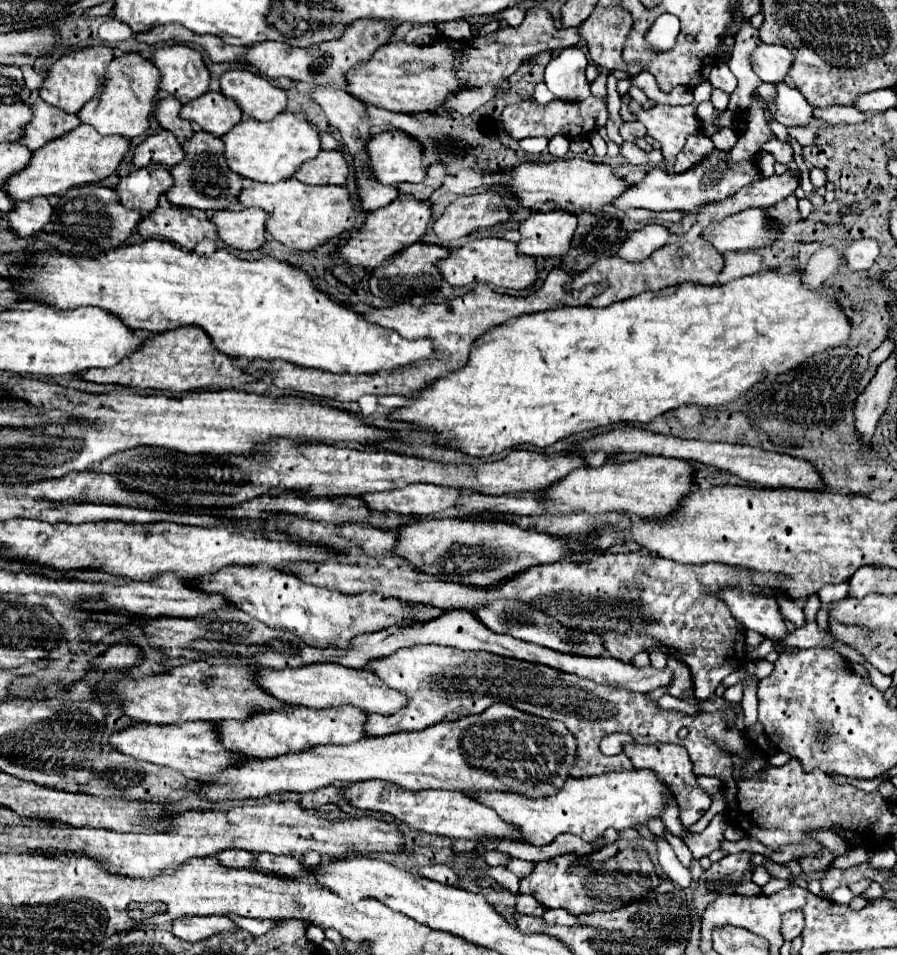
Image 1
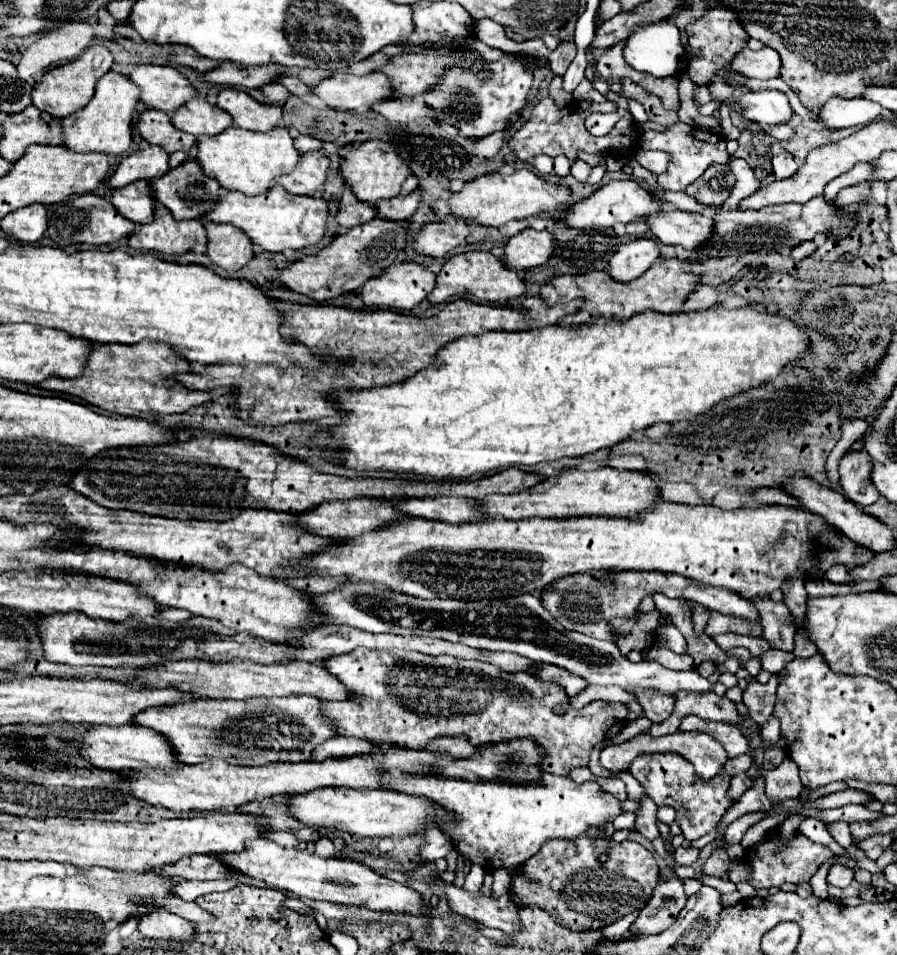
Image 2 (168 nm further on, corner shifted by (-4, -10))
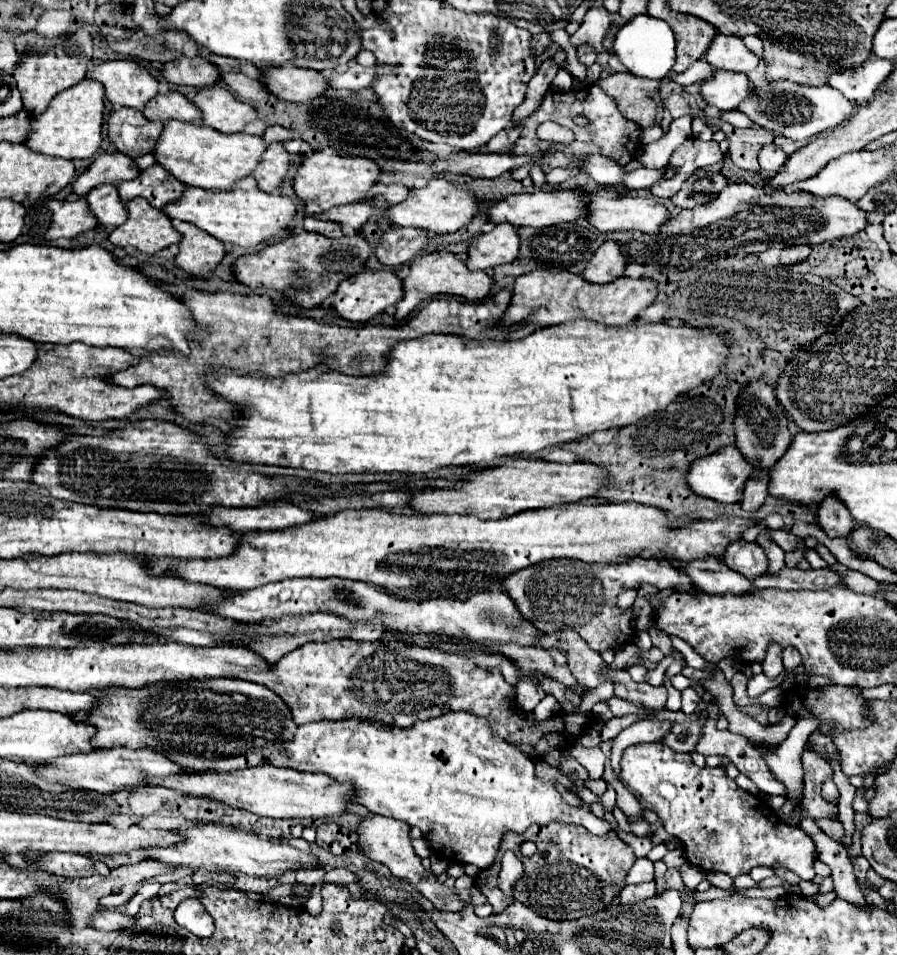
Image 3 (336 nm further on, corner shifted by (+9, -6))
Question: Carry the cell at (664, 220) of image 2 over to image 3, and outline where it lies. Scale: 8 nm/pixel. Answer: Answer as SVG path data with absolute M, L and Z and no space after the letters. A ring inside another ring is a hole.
M597 194L589 198L587 220L601 232L639 230L643 234L657 234L657 230L661 230L669 218L671 214L667 208L655 198L621 196L607 200Z

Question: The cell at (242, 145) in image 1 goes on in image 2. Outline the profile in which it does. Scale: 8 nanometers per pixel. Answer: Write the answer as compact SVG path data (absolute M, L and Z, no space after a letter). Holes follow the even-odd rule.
M228 126L218 136L196 136L198 144L198 164L208 178L218 180L226 190L236 190L246 196L258 196L266 192L274 180L288 174L300 158L300 152L292 146L292 136L286 128L274 128L266 134L248 132L238 126Z

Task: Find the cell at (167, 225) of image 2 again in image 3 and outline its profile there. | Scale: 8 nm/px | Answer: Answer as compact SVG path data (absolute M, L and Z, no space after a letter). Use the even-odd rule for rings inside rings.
M133 198L127 202L129 218L125 224L117 226L109 240L113 246L127 248L133 246L139 252L155 254L171 244L179 244L181 234L177 234L171 218L145 202L145 198Z

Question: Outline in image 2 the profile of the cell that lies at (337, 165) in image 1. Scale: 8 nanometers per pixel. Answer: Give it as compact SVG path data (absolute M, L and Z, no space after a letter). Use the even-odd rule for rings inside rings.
M302 152L300 162L290 174L282 174L276 182L290 194L312 194L326 182L326 174L330 168L330 160L324 154Z

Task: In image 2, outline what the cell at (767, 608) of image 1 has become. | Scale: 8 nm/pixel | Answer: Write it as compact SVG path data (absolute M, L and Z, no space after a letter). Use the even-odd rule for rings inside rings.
M614 572L612 574L614 580L614 590L604 588L604 582L594 578L592 574L570 574L566 578L558 578L552 584L548 584L542 592L542 606L546 606L546 610L552 614L554 620L560 622L562 628L566 630L576 630L582 632L586 636L592 638L600 638L600 640L612 640L620 652L626 656L630 650L648 650L654 644L655 631L660 625L659 612L644 614L640 612L640 602L644 596L648 594L656 594L662 592L668 598L686 598L686 600L694 600L700 606L714 610L714 612L722 612L722 614L732 614L732 616L742 616L742 618L750 618L756 620L758 618L758 610L754 608L754 604L746 598L742 598L740 594L734 594L732 590L726 588L718 588L718 586L702 586L700 582L694 582L690 578L684 578L682 574L662 574L662 572ZM612 618L634 618L636 624L632 626L632 630L624 636L616 638L616 630L610 626Z

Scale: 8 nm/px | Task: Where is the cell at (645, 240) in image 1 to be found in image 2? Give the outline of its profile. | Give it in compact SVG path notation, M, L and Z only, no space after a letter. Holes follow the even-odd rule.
M640 238L634 242L626 242L610 258L608 274L616 282L630 282L642 276L658 258L660 258L660 248L656 240Z

